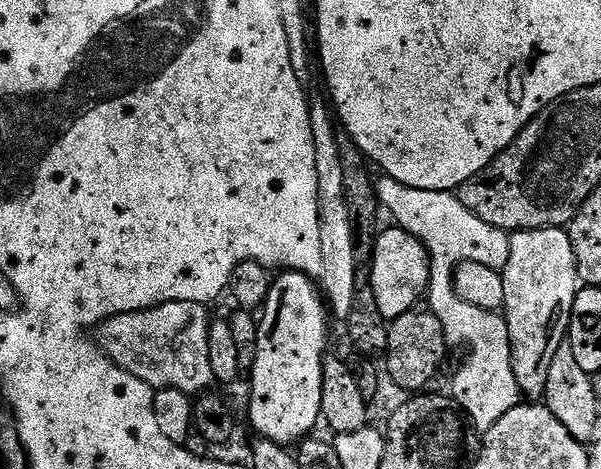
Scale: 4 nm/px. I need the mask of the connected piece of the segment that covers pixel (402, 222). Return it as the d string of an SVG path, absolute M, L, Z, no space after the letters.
M380 175L373 185L382 211L386 215L388 212L398 227L413 234L413 238L420 240L427 248L427 254L431 258L430 311L443 314L453 304L453 277L460 264L481 262L481 266L501 270L509 262L510 235L497 226L489 226L489 222L481 222L477 214L473 214L459 201L455 192L407 188L392 176L384 175Z

